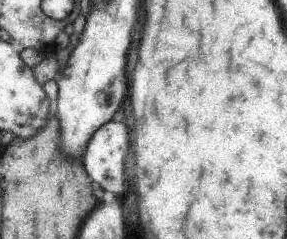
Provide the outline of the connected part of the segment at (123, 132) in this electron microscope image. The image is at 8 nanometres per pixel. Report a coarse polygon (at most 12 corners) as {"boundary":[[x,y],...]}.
{"boundary":[[103,123],[81,155],[87,177],[124,191],[128,129]]}

